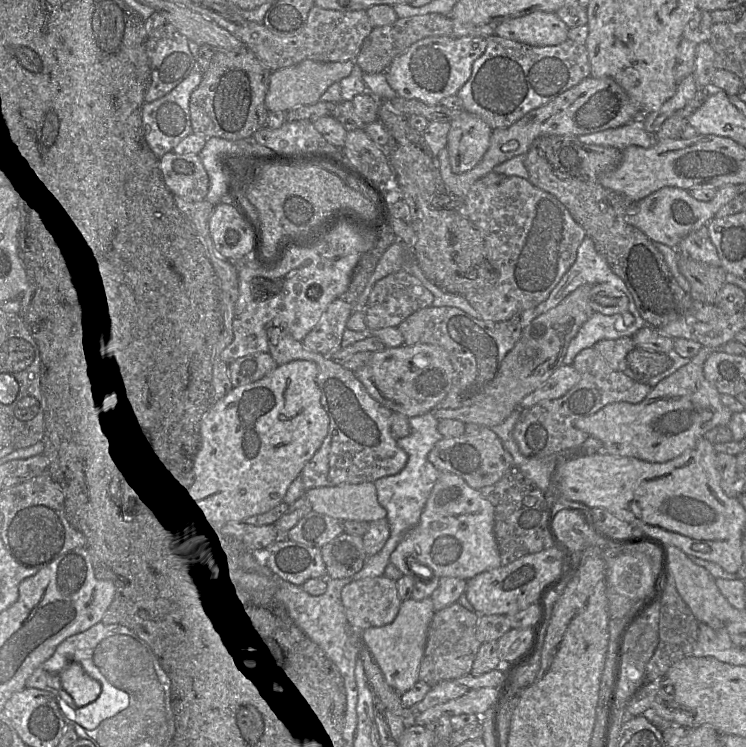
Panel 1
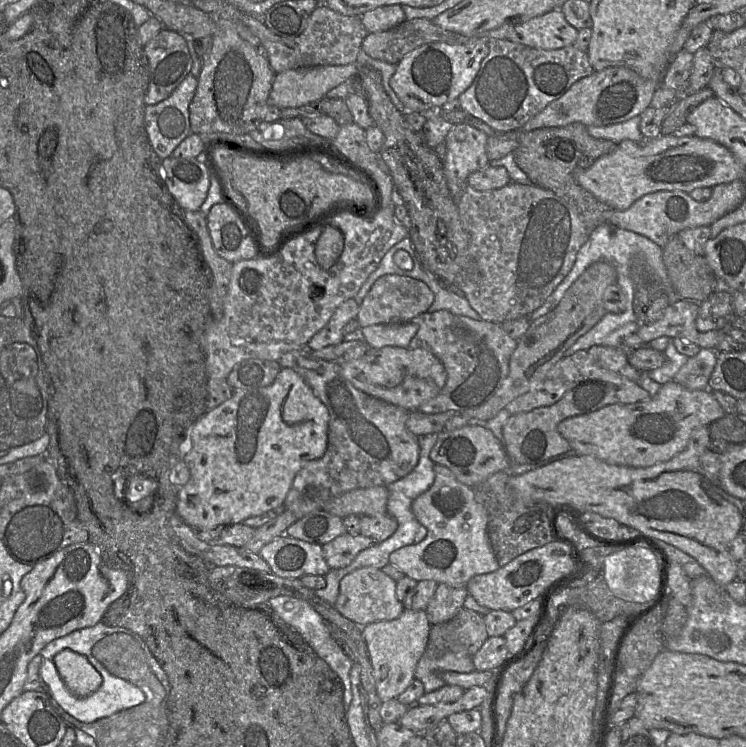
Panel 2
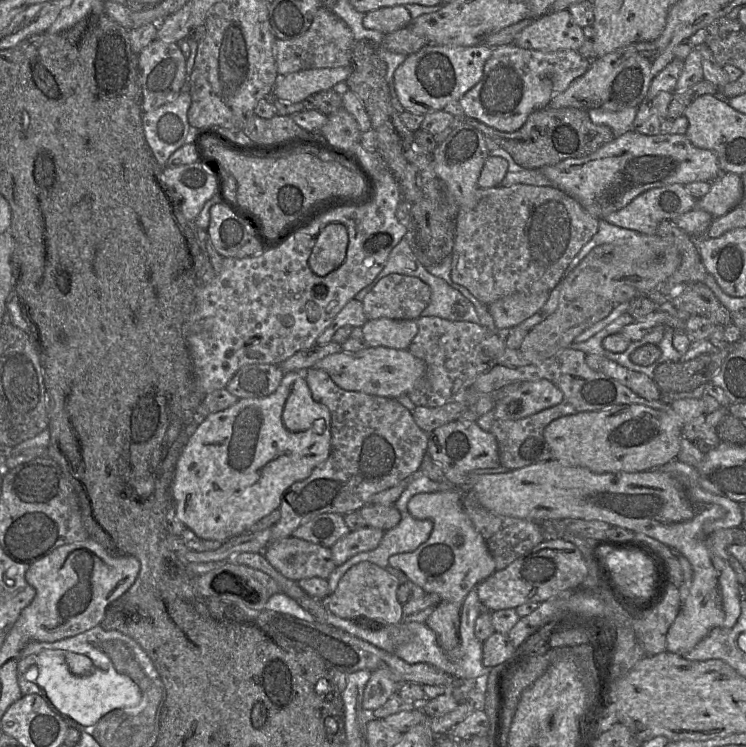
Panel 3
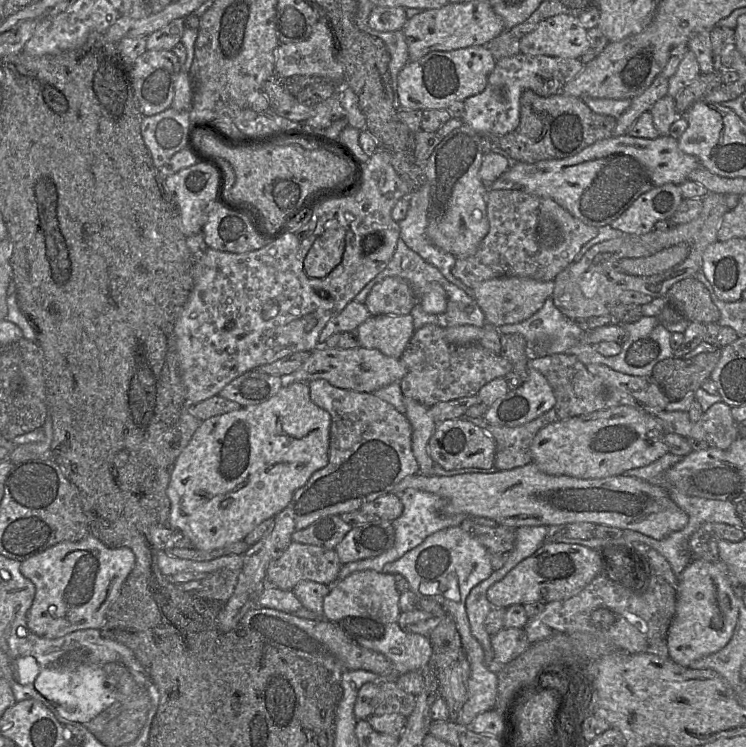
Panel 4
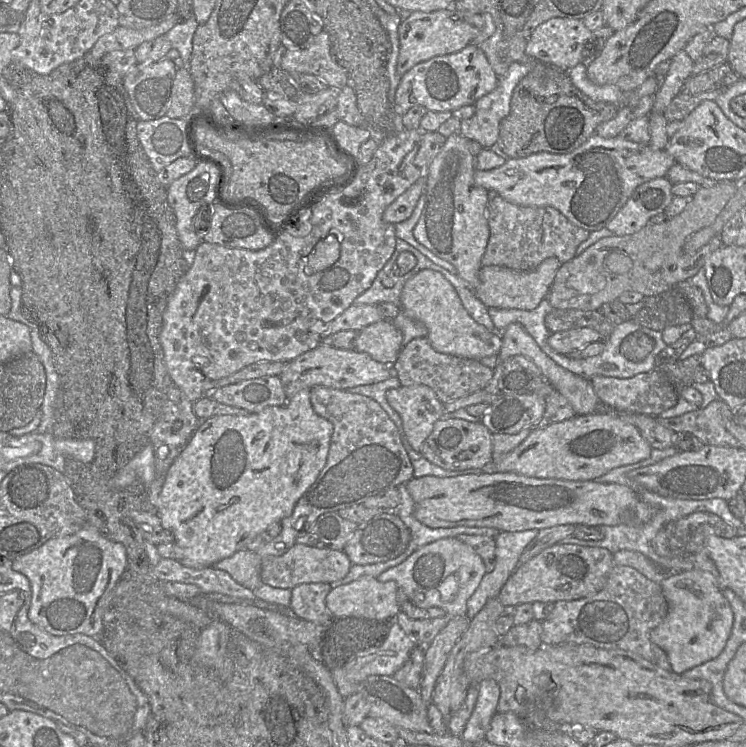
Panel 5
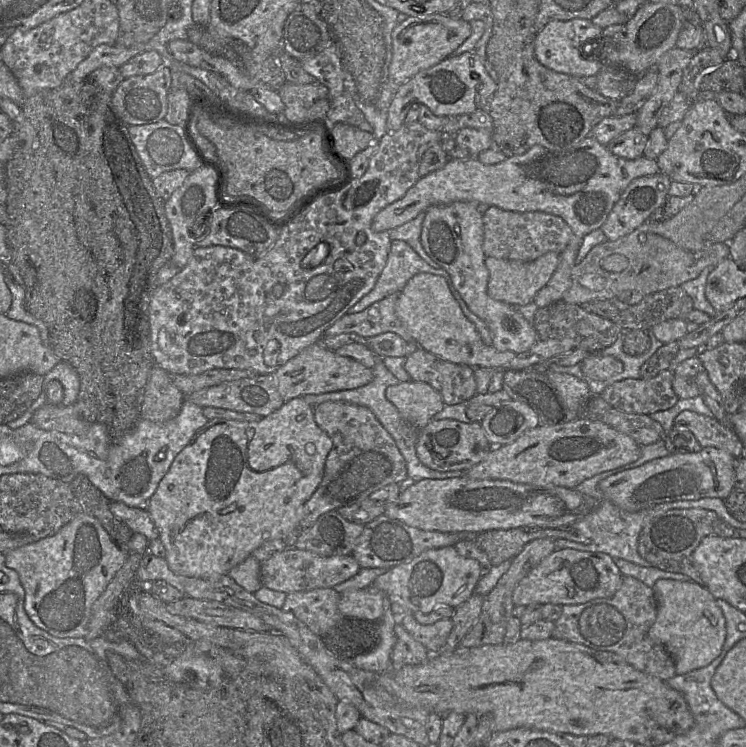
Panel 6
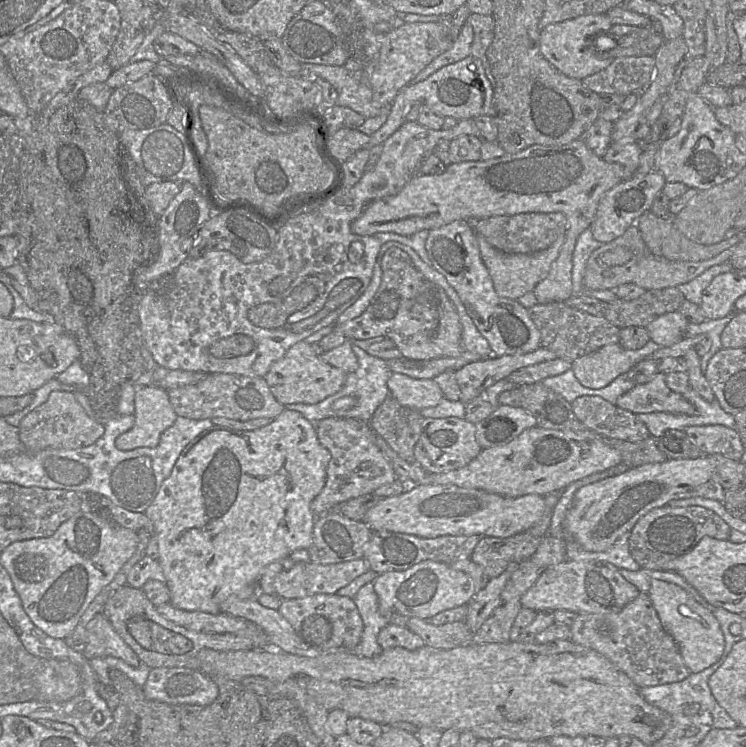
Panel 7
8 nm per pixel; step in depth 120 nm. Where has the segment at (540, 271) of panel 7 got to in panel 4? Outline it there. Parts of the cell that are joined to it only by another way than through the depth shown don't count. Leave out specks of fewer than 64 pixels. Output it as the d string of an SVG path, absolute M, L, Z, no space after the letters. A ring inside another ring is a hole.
M501 277L482 282L473 289L474 299L485 315L486 322L498 328L525 321L542 308L554 291L554 281L537 281L519 277Z

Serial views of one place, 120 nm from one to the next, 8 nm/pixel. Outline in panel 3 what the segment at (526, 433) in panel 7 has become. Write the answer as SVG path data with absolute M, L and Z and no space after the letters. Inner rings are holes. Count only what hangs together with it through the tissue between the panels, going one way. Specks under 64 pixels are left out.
M702 398L675 400L667 410L638 404L615 405L560 417L545 427L543 436L552 459L565 466L584 467L594 473L642 472L676 459L683 427L702 414L706 415Z

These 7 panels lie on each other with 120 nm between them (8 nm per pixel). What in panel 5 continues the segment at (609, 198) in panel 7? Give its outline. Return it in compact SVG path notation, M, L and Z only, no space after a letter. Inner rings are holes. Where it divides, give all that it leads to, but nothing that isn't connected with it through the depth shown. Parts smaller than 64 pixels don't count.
M657 177L639 185L629 197L623 207L607 224L607 228L616 236L634 234L650 223L650 219L664 212L673 200L673 183L665 177Z

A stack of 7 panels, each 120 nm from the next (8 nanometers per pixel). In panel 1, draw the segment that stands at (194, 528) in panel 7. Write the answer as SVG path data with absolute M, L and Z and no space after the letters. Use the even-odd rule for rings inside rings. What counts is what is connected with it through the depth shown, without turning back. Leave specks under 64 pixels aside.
M294 360L278 365L256 382L234 387L212 404L201 423L201 445L193 460L192 481L183 497L183 505L190 513L217 522L241 521L283 501L290 484L319 450L329 431L330 418L321 404L317 375L314 362Z

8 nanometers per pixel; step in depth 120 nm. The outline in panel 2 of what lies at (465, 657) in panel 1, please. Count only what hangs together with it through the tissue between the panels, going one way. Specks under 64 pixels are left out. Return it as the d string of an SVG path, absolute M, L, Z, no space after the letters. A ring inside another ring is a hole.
M461 608L451 620L430 626L424 654L441 657L447 651L468 650L474 656L488 637L484 617Z

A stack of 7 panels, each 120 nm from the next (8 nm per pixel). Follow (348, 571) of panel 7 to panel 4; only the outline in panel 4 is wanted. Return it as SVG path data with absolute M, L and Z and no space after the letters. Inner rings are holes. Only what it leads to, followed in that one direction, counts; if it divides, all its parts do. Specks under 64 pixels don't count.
M292 541L279 558L268 564L266 583L281 590L292 590L296 584L306 580L328 585L337 578L341 567L342 564L335 549Z

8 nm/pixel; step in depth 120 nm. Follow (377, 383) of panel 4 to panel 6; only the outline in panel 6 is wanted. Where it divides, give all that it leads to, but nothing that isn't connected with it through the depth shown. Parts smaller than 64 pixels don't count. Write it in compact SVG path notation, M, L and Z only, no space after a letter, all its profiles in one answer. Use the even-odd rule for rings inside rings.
M317 342L278 368L274 376L278 391L286 402L309 394L323 394L364 386L372 381L373 372L353 358L340 356Z

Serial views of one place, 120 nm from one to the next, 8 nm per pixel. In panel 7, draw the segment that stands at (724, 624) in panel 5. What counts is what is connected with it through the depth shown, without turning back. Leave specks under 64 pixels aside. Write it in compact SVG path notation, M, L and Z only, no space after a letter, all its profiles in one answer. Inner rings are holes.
M654 579L651 583L649 598L663 629L675 641L689 671L698 673L715 664L723 654L725 639L713 613L676 584Z

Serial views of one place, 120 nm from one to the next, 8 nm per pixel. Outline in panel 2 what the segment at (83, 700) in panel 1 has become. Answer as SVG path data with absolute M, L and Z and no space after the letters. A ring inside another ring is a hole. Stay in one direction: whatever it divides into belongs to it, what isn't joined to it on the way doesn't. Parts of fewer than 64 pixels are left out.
M63 650L54 657L54 662L64 684L75 696L86 697L102 684L102 676L83 655Z

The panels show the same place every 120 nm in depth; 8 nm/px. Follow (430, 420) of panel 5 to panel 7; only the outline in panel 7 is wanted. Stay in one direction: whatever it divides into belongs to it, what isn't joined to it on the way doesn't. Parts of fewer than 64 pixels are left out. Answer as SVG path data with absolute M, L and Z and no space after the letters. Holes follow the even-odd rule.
M393 373L387 385L390 395L402 406L417 411L437 406L444 397L434 379L415 379L401 373Z

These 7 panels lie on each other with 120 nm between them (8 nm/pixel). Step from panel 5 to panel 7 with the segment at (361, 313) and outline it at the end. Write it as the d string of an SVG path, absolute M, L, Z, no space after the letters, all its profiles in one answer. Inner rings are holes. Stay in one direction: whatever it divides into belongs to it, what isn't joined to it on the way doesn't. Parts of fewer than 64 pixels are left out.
M391 247L382 258L381 284L366 310L352 320L334 323L334 332L358 340L388 337L396 344L402 358L424 362L443 357L441 349L432 341L438 321L437 287L413 266L406 252Z

